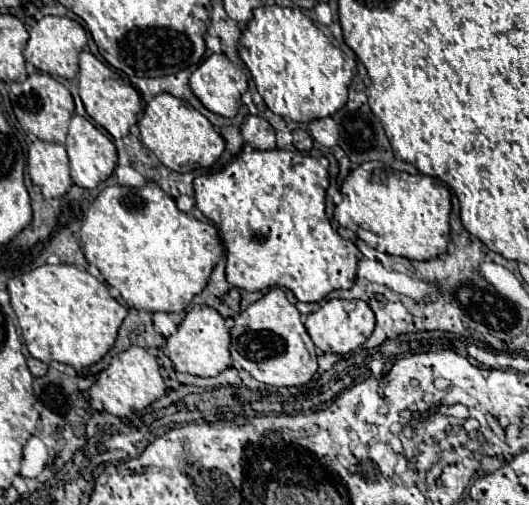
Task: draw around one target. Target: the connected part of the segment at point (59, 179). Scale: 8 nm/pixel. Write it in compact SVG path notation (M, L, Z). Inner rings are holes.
M34 140L28 146L28 174L46 198L60 198L72 186L68 154L62 144Z

